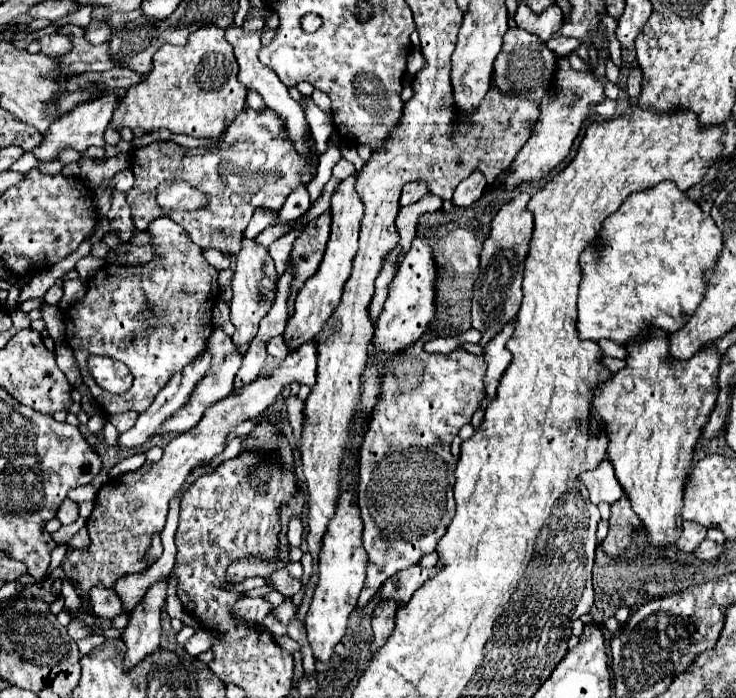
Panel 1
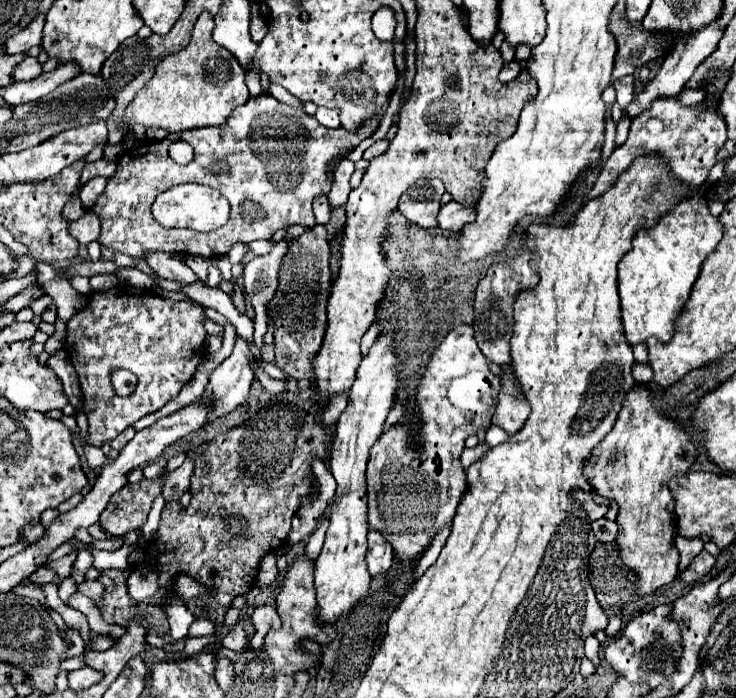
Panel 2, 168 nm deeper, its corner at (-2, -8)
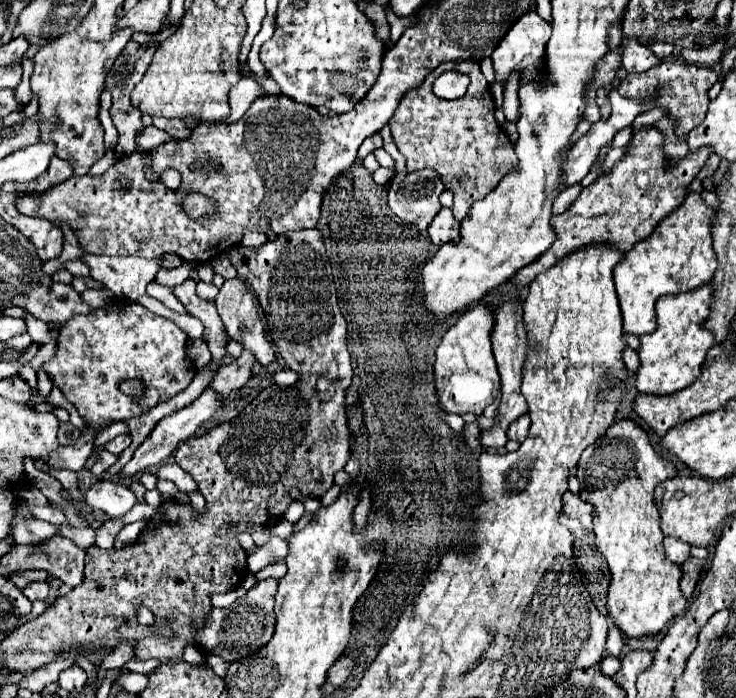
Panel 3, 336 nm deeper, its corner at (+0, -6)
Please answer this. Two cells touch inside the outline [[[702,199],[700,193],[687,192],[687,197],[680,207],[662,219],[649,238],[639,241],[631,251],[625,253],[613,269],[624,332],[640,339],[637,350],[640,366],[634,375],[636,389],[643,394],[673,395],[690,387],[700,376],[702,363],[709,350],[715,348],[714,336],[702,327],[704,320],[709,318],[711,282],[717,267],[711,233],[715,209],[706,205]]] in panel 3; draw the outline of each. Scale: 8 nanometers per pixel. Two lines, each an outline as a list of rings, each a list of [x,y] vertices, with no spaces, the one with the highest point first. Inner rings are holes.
[[[687,192],[680,207],[662,219],[649,238],[636,243],[615,265],[613,280],[626,334],[640,338],[655,331],[655,303],[658,298],[687,293],[711,284],[717,267],[711,233],[715,209],[706,205],[702,199],[700,193]]]
[[[712,284],[702,285],[694,291],[687,293],[668,294],[656,300],[655,311],[657,313],[657,327],[652,333],[640,336],[640,346],[638,347],[638,357],[640,366],[634,373],[636,379],[636,389],[643,394],[663,396],[673,395],[681,389],[686,389],[694,384],[701,373],[701,366],[709,353],[715,348],[715,339],[710,331],[702,327],[702,323],[709,318],[709,309],[712,300]]]

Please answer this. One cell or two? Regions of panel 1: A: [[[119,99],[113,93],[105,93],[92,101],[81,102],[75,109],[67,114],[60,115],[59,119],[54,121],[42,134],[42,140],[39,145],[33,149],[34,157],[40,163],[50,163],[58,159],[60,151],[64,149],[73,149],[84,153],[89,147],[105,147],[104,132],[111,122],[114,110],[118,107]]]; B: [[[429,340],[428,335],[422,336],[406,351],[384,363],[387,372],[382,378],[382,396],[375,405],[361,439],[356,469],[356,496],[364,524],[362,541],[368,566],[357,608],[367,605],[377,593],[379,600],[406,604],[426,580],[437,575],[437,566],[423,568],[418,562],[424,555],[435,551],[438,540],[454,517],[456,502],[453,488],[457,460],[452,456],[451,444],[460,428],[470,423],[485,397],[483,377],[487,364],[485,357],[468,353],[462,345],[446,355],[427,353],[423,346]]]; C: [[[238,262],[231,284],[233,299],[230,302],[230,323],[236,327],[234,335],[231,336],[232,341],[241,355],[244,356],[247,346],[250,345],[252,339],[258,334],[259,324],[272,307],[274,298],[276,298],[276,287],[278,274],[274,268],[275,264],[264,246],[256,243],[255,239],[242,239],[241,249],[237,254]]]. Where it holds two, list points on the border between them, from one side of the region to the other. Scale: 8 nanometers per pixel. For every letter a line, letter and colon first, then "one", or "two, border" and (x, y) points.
A: one
B: two, border (417, 564), (395, 572), (381, 585), (378, 592)
C: one

